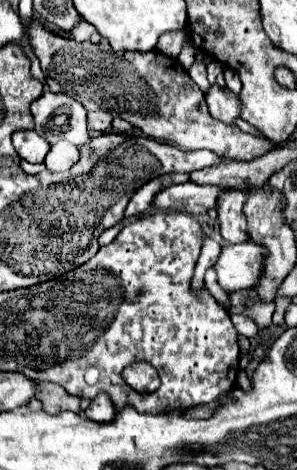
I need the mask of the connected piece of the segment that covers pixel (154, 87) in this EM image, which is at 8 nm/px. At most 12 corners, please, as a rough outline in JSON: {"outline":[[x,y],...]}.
{"outline":[[28,35],[50,91],[184,151],[252,161],[276,147],[212,119],[158,51]]}

